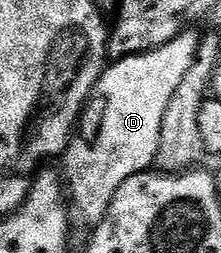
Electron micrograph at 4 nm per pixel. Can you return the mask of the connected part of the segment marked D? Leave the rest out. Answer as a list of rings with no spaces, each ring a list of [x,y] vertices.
[[[185,30],[150,52],[119,57],[105,67],[84,103],[80,122],[62,157],[68,219],[75,231],[77,228],[83,234],[91,233],[102,222],[122,182],[153,167],[158,134],[162,132],[162,114],[166,114],[166,106],[170,106],[170,98],[178,90],[178,82],[190,70],[190,62],[196,60],[200,42],[199,35]]]

